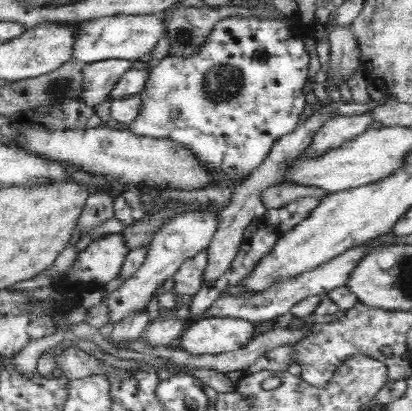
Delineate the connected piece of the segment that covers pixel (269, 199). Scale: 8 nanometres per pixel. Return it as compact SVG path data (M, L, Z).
M285 181L265 189L261 200L265 208L274 209L284 207L303 197L315 197L321 201L330 195L325 189Z

